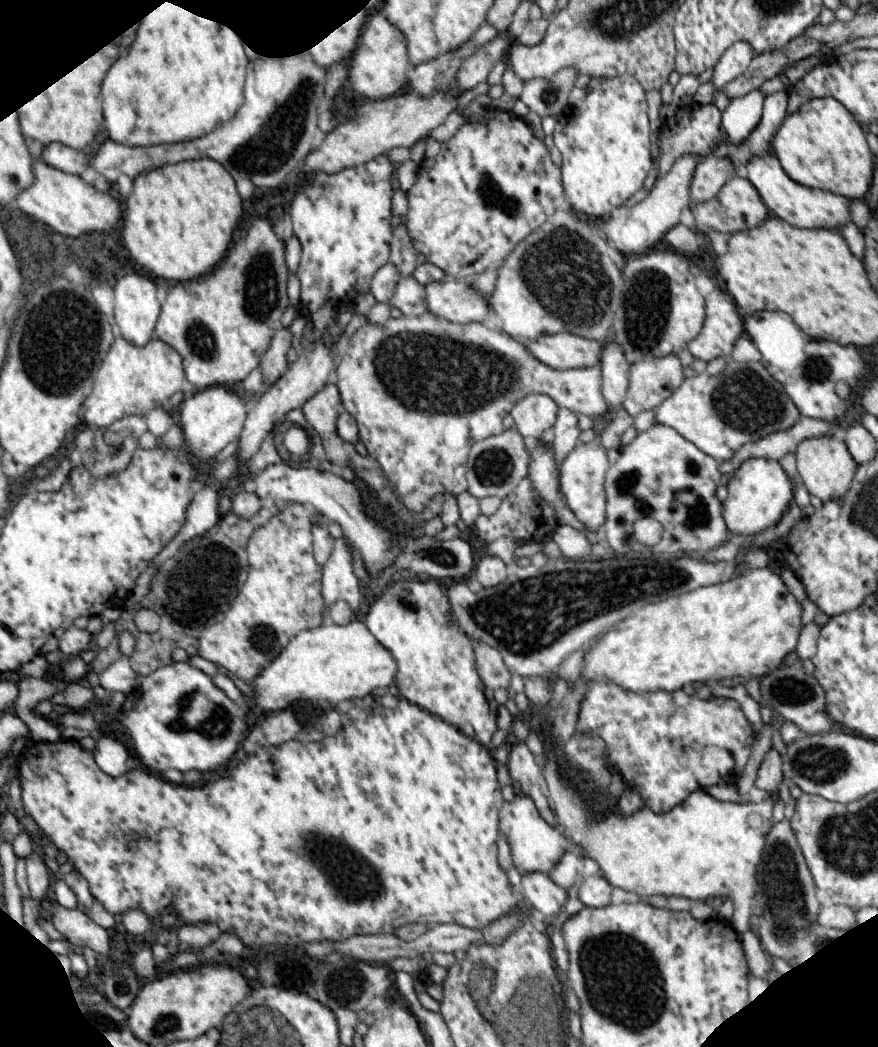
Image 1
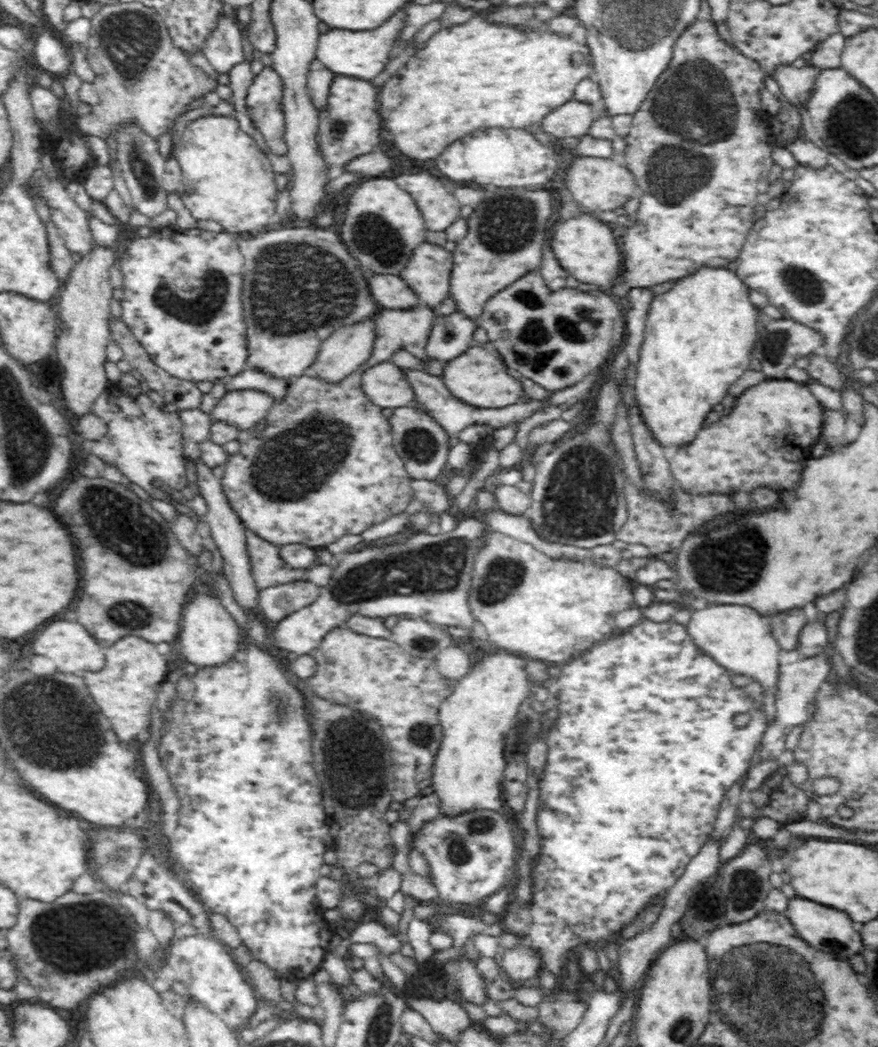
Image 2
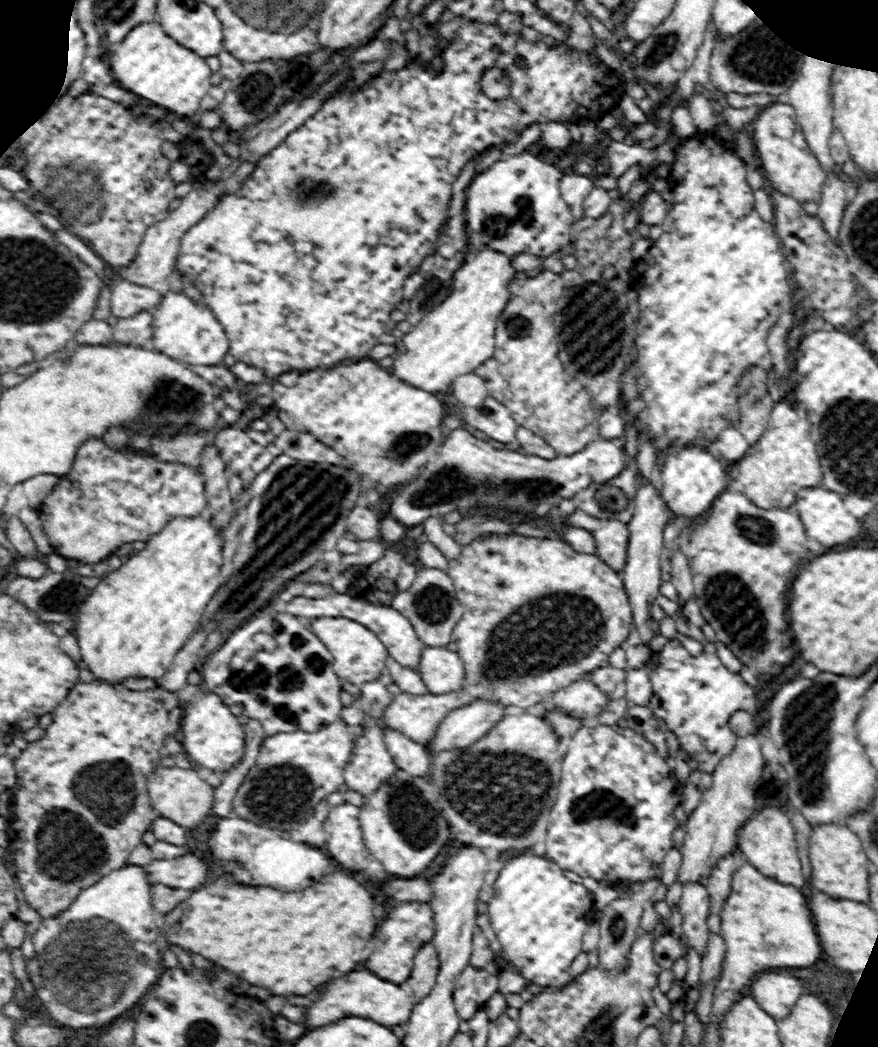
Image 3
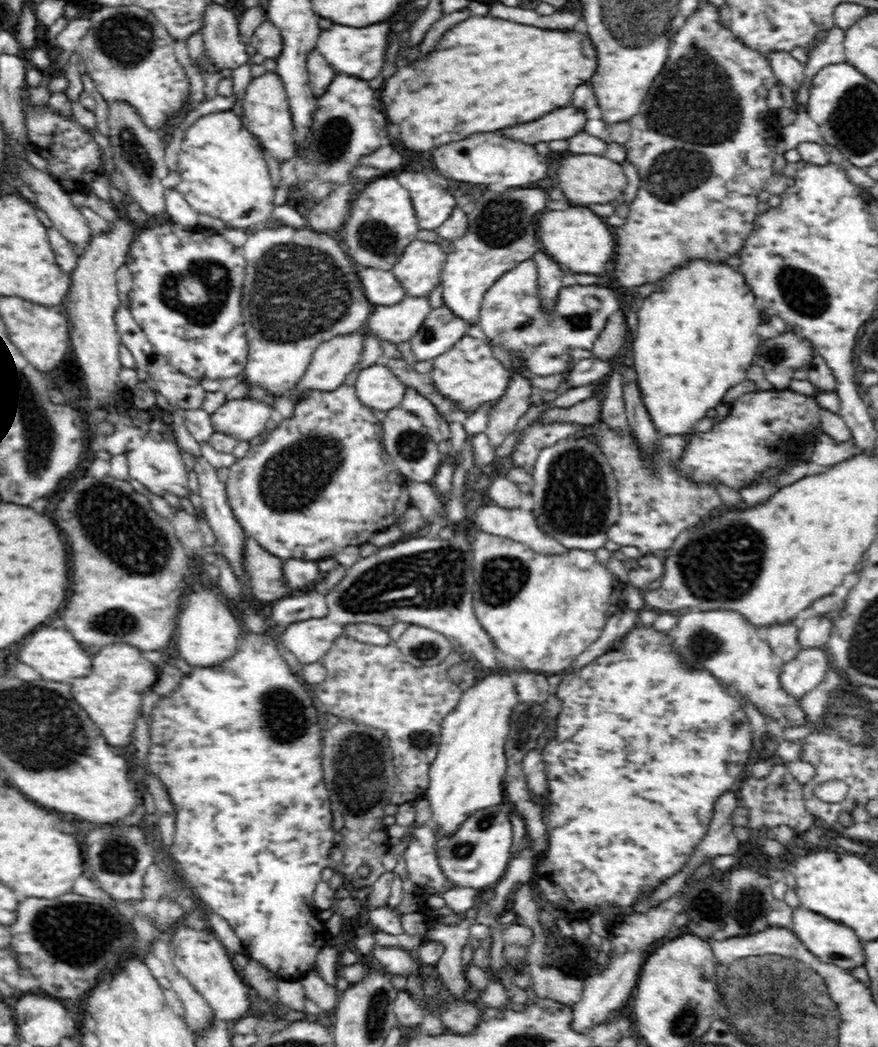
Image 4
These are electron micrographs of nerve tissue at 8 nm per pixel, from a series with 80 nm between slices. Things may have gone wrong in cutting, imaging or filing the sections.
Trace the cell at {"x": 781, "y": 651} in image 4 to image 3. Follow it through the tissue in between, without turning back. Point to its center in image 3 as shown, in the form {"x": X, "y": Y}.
{"x": 135, "y": 329}

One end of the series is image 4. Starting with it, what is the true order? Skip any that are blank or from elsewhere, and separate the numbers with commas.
4, 2, 3, 1

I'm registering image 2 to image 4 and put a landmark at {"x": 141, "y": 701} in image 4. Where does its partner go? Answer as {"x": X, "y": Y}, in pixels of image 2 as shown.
{"x": 147, "y": 694}

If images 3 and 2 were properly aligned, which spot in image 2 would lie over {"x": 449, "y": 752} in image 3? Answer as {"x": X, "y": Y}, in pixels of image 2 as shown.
{"x": 360, "y": 309}

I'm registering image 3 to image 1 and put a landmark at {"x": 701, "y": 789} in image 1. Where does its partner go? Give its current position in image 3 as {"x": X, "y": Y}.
{"x": 63, "y": 477}

